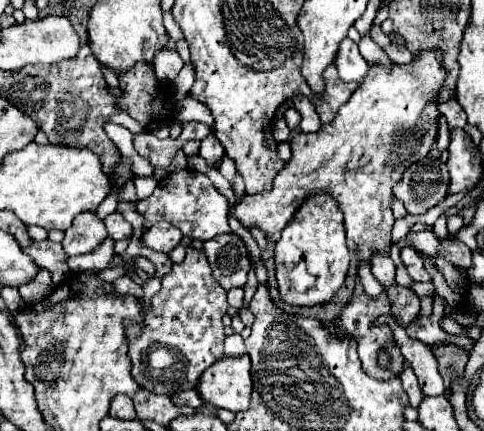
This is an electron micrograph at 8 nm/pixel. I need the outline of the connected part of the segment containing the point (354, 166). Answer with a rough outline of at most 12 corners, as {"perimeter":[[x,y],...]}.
{"perimeter":[[434,52],[372,66],[292,136],[274,188],[232,214],[280,232],[332,196],[360,258],[390,250],[392,184],[428,156]]}

